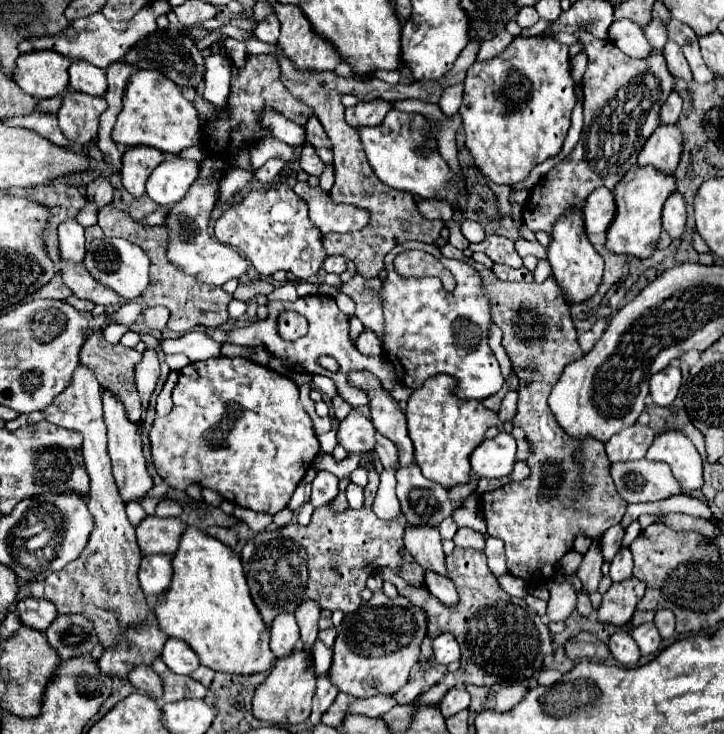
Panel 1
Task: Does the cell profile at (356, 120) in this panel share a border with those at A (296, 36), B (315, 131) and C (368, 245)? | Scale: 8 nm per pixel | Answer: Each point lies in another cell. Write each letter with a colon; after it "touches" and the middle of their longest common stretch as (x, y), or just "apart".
A: apart
B: apart
C: touches (376, 98)

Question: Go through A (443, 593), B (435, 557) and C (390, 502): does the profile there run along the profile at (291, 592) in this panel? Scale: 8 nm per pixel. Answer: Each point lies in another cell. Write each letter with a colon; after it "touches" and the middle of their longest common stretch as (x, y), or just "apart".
A: touches (424, 578)
B: touches (403, 536)
C: touches (373, 502)

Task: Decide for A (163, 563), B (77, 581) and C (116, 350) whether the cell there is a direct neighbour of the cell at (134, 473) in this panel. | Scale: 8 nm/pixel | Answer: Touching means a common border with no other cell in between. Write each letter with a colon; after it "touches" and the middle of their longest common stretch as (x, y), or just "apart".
A: apart
B: touches (107, 450)
C: touches (122, 404)

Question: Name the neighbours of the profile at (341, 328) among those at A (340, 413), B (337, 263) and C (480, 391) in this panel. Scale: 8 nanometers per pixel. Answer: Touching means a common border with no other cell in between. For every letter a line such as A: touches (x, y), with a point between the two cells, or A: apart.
A: touches (345, 400)
B: apart
C: touches (392, 366)

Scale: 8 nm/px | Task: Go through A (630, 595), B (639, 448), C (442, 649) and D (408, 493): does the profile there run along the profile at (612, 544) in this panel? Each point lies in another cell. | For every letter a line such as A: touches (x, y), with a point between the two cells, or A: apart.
A: apart
B: apart
C: apart
D: apart

